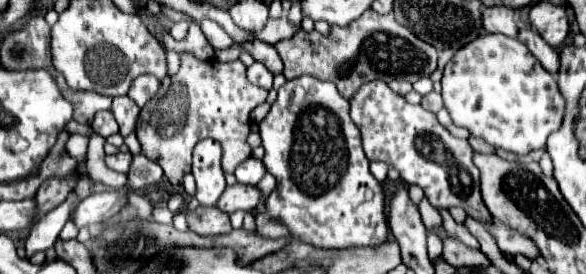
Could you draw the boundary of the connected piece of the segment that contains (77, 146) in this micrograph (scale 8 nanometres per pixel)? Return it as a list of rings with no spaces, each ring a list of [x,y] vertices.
[[[74,133],[74,135],[68,139],[68,143],[66,143],[68,153],[74,155],[78,161],[86,159],[86,147],[88,147],[88,137],[78,135],[78,133]]]

